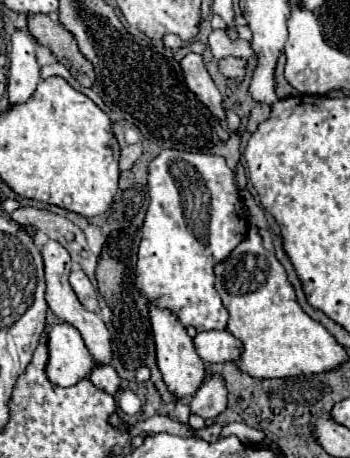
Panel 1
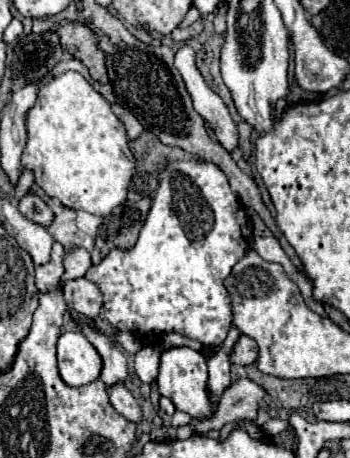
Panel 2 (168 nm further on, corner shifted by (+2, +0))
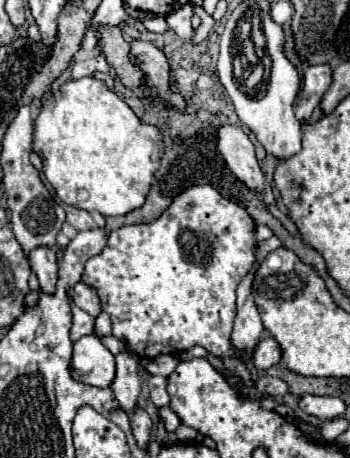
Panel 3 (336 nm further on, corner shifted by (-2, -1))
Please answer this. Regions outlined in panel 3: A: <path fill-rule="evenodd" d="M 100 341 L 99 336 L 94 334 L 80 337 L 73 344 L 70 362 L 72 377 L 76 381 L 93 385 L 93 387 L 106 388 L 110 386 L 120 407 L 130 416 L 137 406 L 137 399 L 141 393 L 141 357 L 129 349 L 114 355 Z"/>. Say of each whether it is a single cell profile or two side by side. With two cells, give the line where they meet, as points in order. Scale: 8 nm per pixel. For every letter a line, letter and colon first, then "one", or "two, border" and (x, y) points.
A: two, border (115, 355), (114, 375), (111, 383), (108, 385)

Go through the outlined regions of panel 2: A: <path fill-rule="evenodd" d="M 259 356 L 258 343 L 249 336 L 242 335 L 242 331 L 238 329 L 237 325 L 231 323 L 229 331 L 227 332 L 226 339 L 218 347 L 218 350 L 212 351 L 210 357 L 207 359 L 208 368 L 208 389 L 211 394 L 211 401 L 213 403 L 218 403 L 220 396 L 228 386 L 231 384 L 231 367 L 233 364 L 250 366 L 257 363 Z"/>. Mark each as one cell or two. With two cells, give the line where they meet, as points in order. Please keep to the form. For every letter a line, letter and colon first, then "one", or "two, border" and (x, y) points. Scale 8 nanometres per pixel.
A: two, border (242, 335), (233, 346), (230, 355), (230, 360), (233, 363)

